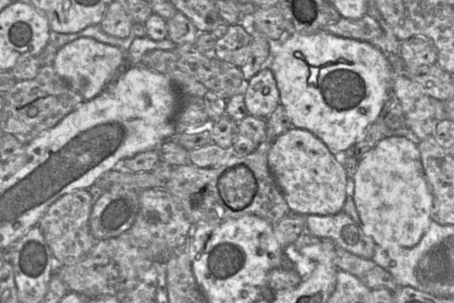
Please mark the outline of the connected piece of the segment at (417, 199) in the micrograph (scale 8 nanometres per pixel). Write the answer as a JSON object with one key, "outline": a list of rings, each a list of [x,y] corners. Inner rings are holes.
{"outline":[[[384,137],[359,160],[353,180],[353,200],[363,224],[362,229],[373,238],[376,245],[412,248],[420,242],[432,221],[432,194],[422,166],[418,144],[406,137]]]}

